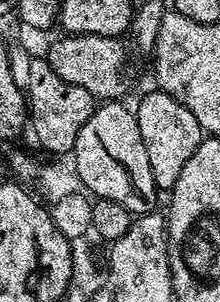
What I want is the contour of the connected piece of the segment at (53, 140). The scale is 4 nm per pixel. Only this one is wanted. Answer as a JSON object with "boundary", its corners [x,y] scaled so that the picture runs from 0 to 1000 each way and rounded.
{"boundary":[[[164,185],[145,195],[136,278],[118,291],[118,325],[136,341],[136,430],[164,440],[164,457],[205,483],[205,500],[241,513],[341,500],[355,437],[373,437],[373,411],[409,397],[423,364],[445,348],[441,328],[423,325],[409,305],[391,305],[391,291],[355,291],[355,278],[318,278],[318,265],[291,265],[282,252],[264,252],[264,238],[245,238],[245,225],[200,185],[182,192]]]}

